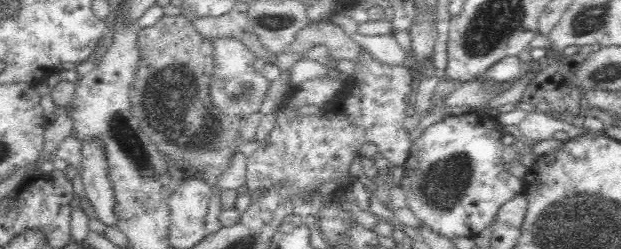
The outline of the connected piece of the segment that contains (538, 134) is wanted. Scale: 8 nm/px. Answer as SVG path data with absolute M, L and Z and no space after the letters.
M534 110L528 112L527 117L518 123L518 127L523 133L523 137L540 141L551 139L555 131L564 131L569 138L585 135L587 131L579 124L570 124L564 121L553 119L549 114Z

